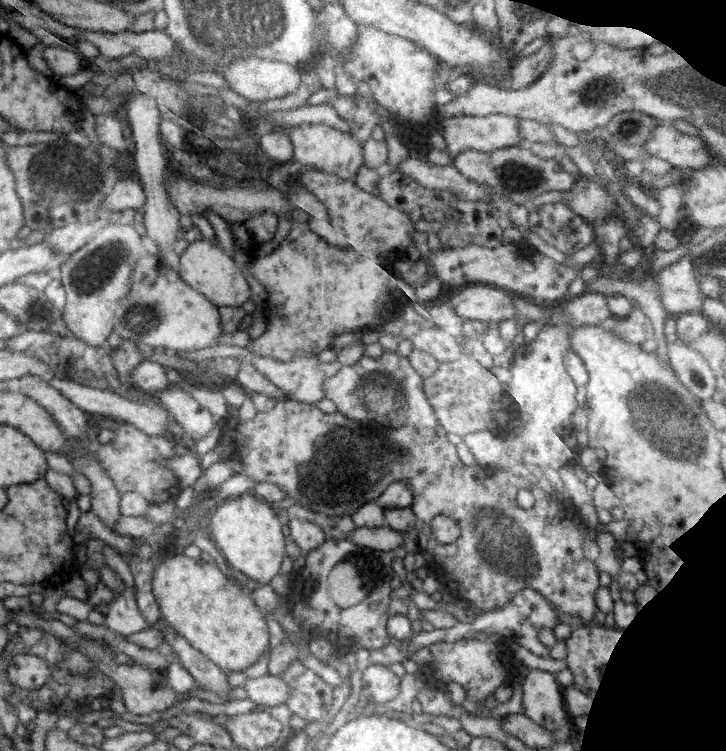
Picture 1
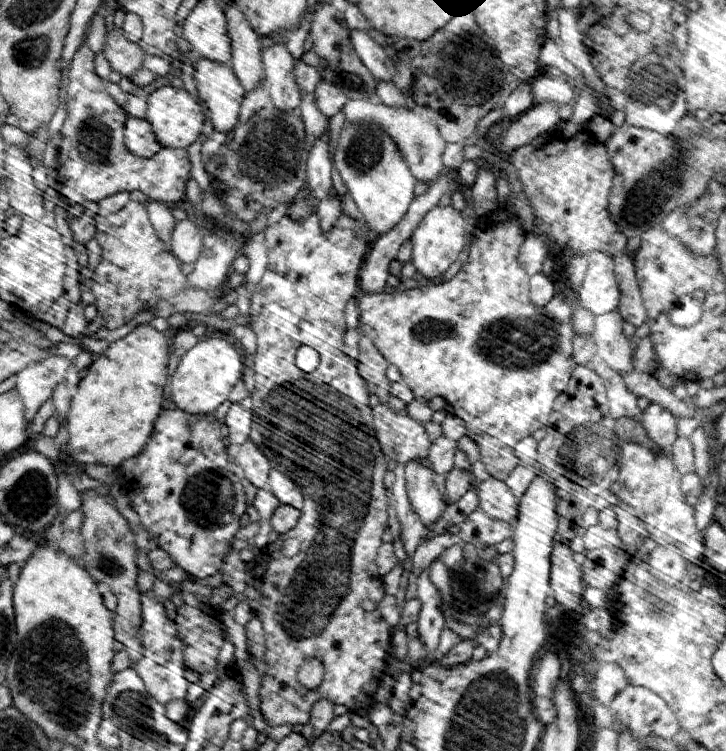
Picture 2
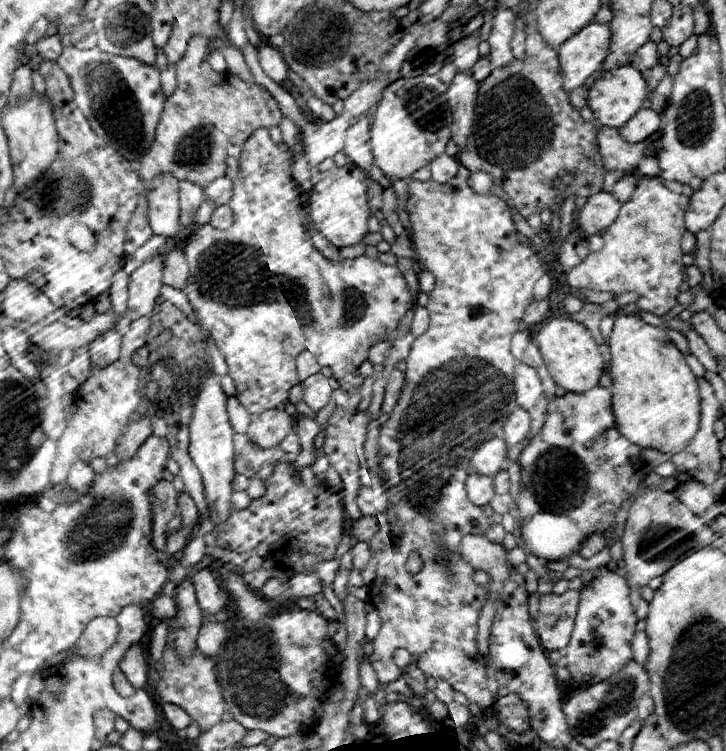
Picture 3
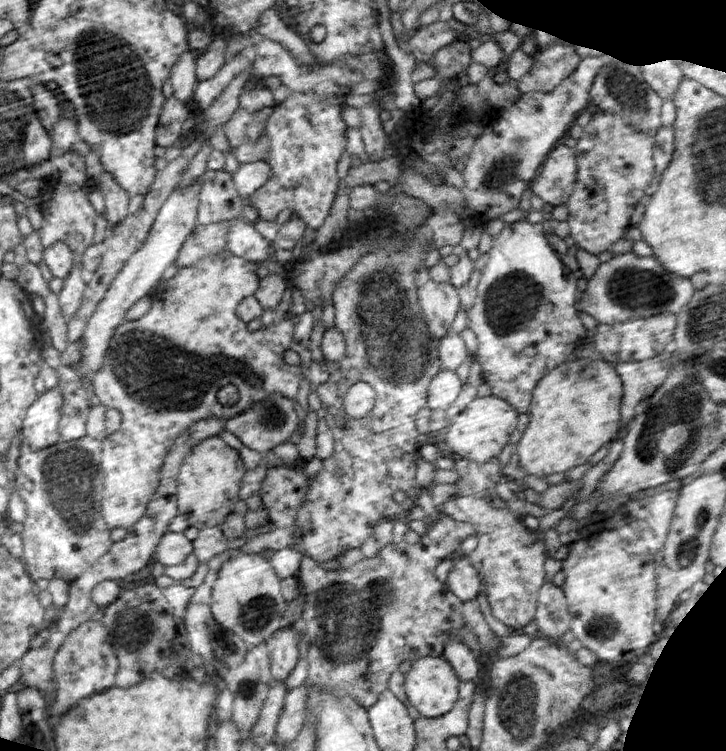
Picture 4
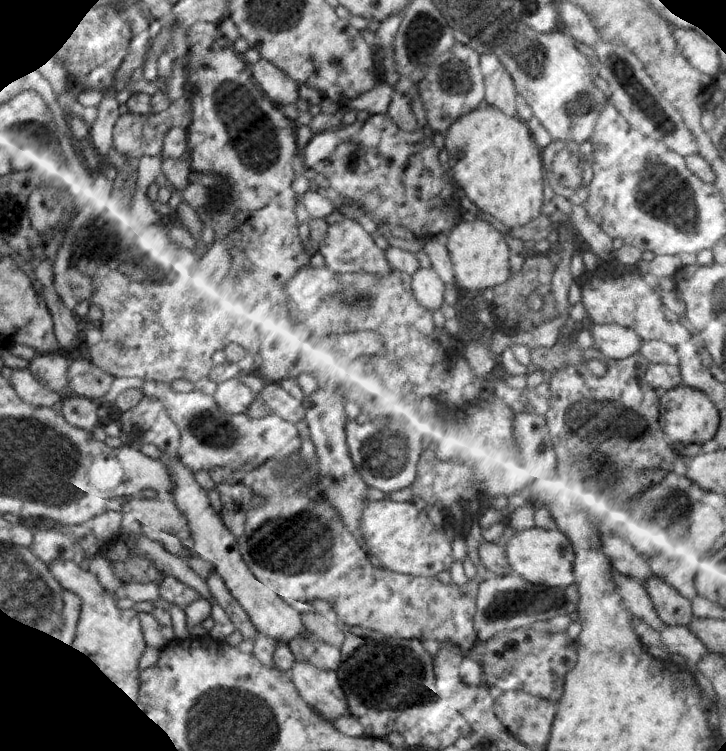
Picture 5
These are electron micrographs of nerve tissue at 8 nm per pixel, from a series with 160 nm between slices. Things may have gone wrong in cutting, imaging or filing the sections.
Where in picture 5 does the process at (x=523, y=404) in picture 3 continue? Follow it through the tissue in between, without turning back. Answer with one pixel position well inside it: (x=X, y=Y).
(x=427, y=288)

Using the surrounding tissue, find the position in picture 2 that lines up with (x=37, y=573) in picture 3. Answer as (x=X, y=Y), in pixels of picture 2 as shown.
(x=717, y=647)

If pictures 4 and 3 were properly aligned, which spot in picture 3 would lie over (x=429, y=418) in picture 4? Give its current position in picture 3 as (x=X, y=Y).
(x=518, y=346)

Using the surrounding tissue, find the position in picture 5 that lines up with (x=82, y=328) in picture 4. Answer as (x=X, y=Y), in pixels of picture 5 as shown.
(x=244, y=592)

